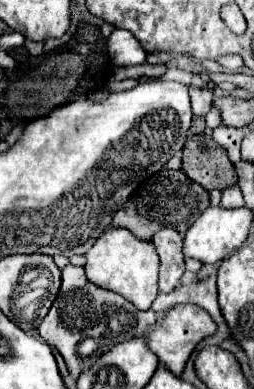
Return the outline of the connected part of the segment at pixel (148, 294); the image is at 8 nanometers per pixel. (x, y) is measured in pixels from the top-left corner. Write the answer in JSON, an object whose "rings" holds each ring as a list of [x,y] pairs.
{"rings":[[[109,228],[105,230],[93,248],[85,254],[85,276],[111,292],[121,294],[125,300],[133,302],[139,310],[149,310],[151,302],[157,298],[157,270],[159,270],[159,256],[151,242],[139,240],[125,228]]]}

